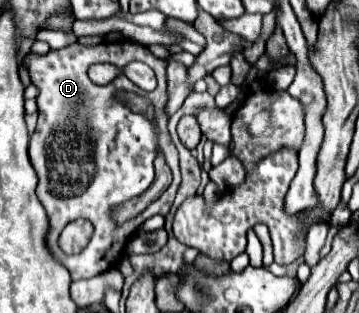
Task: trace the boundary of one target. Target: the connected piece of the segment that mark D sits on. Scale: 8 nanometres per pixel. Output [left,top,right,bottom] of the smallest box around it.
[24,40,180,280]

